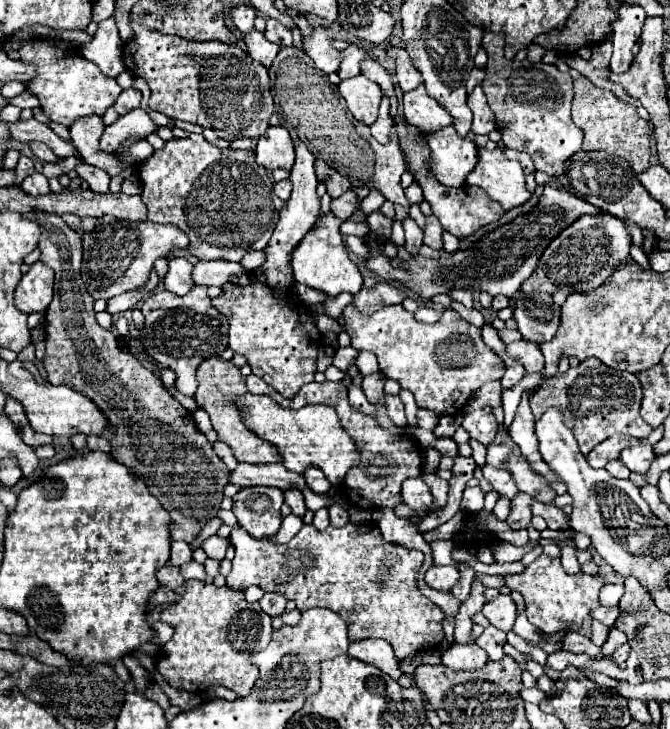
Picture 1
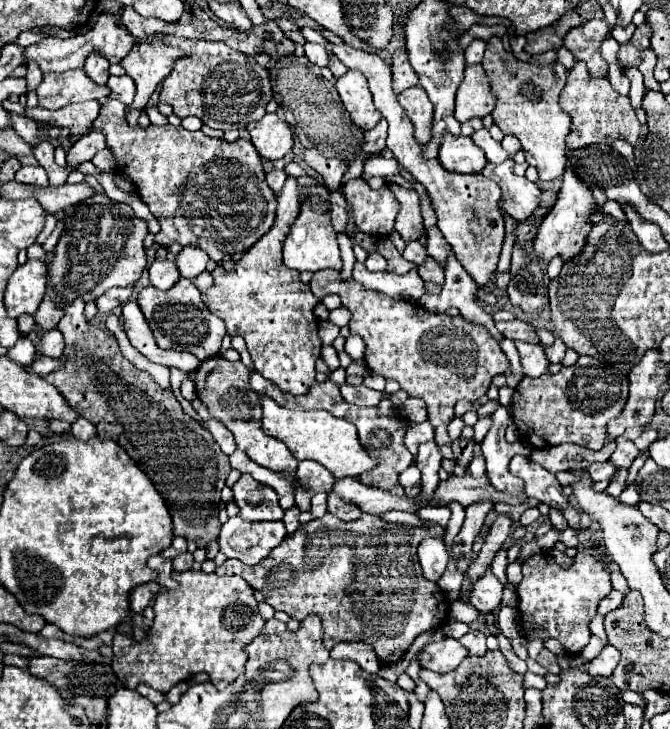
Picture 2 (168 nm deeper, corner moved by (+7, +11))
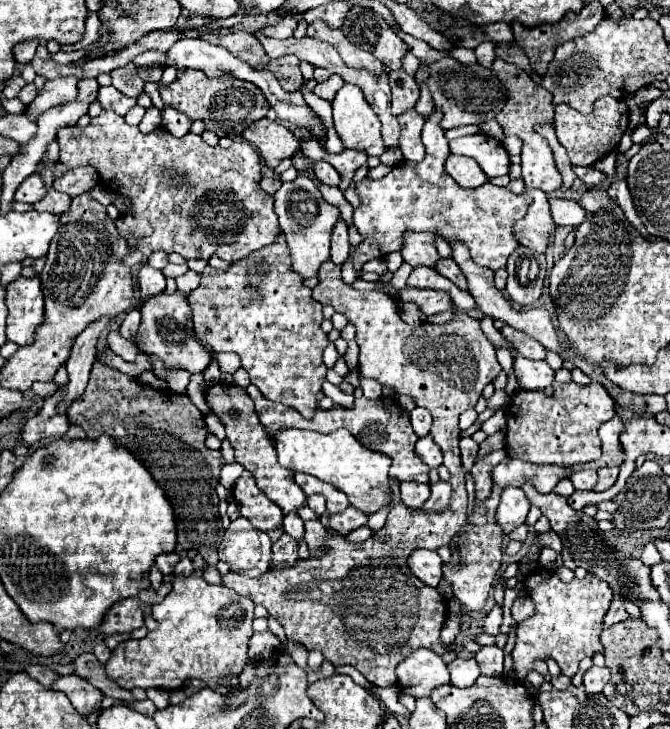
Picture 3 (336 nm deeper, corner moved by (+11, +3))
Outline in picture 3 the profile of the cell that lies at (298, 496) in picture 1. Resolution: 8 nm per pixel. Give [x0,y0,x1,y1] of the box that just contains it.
[272,532,298,566]

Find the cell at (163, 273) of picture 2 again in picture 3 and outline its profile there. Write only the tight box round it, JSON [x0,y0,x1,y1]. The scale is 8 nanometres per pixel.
[138,264,166,296]

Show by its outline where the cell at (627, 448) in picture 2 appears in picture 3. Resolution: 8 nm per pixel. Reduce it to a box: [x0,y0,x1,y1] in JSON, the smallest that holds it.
[596,468,618,492]

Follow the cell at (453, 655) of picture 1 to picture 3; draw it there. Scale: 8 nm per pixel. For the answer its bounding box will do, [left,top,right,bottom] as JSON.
[396,648,450,698]

